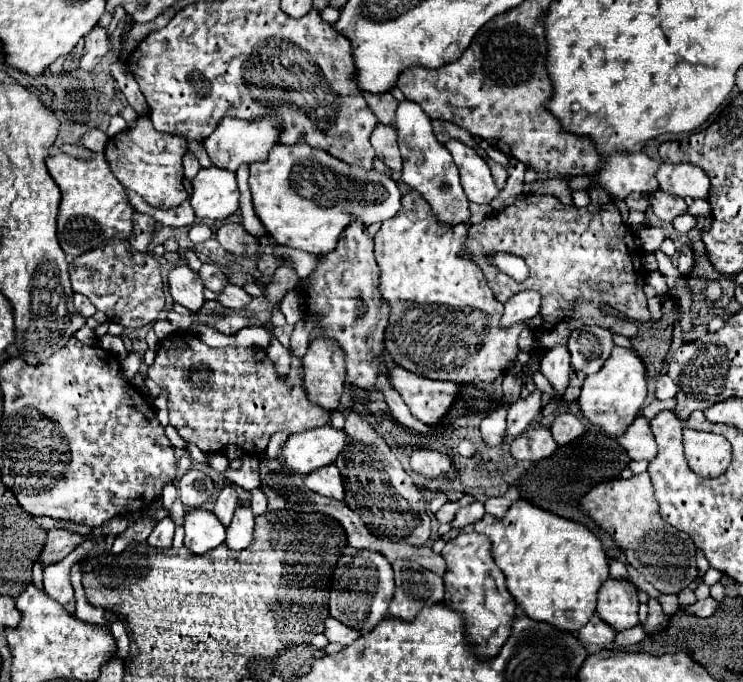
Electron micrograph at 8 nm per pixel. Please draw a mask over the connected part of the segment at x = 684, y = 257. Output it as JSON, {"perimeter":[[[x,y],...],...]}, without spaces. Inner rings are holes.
{"perimeter":[[[685,251],[685,253],[679,253],[679,259],[677,259],[677,267],[683,275],[689,275],[691,269],[695,265],[695,255],[693,251]]]}

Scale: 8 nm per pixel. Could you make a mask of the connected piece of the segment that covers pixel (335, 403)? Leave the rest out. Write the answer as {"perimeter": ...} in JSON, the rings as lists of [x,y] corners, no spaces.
{"perimeter":[[[317,337],[303,357],[303,389],[309,401],[329,413],[337,411],[345,385],[343,351],[333,339]]]}

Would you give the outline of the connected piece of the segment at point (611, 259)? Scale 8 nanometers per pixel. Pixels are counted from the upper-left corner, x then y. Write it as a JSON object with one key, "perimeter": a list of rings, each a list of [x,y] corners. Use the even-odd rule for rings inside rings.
{"perimeter":[[[599,187],[591,191],[591,205],[601,211],[589,215],[585,213],[589,207],[567,207],[551,195],[529,193],[519,195],[511,207],[493,213],[467,229],[463,255],[481,267],[499,301],[507,301],[525,289],[539,291],[543,324],[534,333],[543,351],[555,345],[567,345],[571,331],[583,325],[599,323],[599,327],[631,339],[637,335],[635,321],[645,323],[651,319],[643,293],[645,269],[641,253],[635,247],[633,231],[621,221],[619,209]],[[493,253],[511,253],[525,259],[529,277],[519,283],[501,273],[497,267],[489,265],[487,257]],[[609,309],[627,319],[607,319],[605,311]]]}

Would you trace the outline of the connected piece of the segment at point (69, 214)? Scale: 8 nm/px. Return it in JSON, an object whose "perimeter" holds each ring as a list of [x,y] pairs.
{"perimeter":[[[57,153],[47,157],[47,169],[61,189],[57,239],[65,253],[77,257],[95,247],[103,247],[107,239],[129,239],[135,211],[127,199],[125,189],[111,173],[103,153],[93,153],[91,161],[73,159],[67,153]]]}

